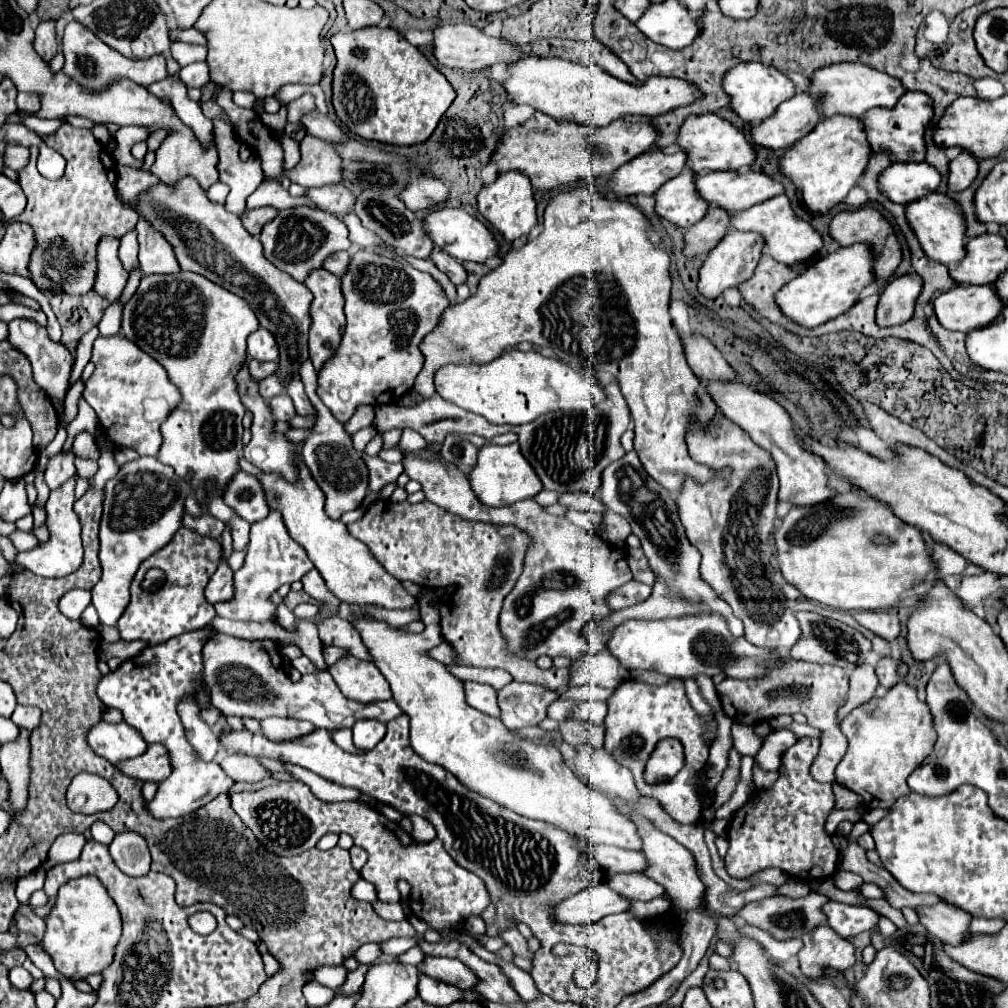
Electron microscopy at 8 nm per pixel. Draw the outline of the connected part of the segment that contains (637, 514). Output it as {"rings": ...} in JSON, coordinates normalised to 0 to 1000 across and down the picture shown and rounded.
{"rings":[[[624,447],[620,453],[606,459],[598,467],[596,495],[606,507],[618,511],[624,517],[626,527],[636,535],[636,543],[650,568],[650,580],[646,592],[640,598],[610,606],[604,614],[600,614],[600,618],[586,616],[580,624],[582,634],[588,636],[592,634],[592,630],[604,628],[610,620],[616,620],[622,614],[664,614],[664,612],[680,612],[680,610],[695,610],[695,608],[715,610],[729,632],[737,630],[737,618],[727,610],[725,602],[717,598],[717,594],[713,594],[707,582],[703,582],[703,578],[695,574],[693,568],[695,551],[680,531],[680,523],[676,521],[670,495],[660,483],[656,483],[650,475],[640,471],[640,465],[630,447]]]}

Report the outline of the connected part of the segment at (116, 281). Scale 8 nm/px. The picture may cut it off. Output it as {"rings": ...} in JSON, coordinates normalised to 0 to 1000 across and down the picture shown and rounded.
{"rings":[[[110,233],[100,235],[100,239],[96,241],[96,275],[92,287],[106,299],[114,299],[120,295],[128,275],[118,257],[118,241],[120,239]]]}

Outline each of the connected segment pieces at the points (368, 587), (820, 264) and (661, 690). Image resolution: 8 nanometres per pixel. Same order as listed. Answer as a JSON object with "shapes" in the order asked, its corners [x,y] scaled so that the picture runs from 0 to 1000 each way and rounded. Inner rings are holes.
{"shapes":[[[[237,457],[237,463],[245,469],[253,469],[259,475],[267,503],[279,507],[287,531],[305,547],[307,555],[313,559],[324,582],[330,586],[332,592],[336,592],[336,596],[352,600],[372,600],[380,604],[410,604],[414,600],[414,594],[404,588],[398,576],[386,570],[378,563],[378,559],[374,559],[370,551],[366,551],[366,545],[346,531],[342,519],[330,517],[322,511],[322,491],[307,471],[301,457],[297,457],[297,477],[293,481],[285,479],[277,471],[263,471],[255,467],[255,463],[251,463],[247,457]]],[[[848,241],[842,245],[834,245],[832,249],[814,255],[801,269],[783,279],[771,293],[771,303],[777,311],[793,322],[811,324],[846,305],[854,293],[854,289],[868,279],[866,267],[866,245],[862,241]]],[[[630,674],[618,676],[610,688],[604,691],[604,707],[600,713],[600,745],[608,751],[616,751],[616,759],[628,765],[632,783],[640,791],[650,791],[660,801],[660,805],[670,811],[672,816],[689,816],[695,811],[695,795],[691,783],[695,781],[695,769],[699,767],[703,755],[703,739],[699,737],[699,717],[686,701],[680,680],[676,674],[666,674],[660,680],[644,680]],[[670,731],[680,741],[680,761],[672,771],[658,777],[640,775],[640,757],[648,747],[654,733]]]]}

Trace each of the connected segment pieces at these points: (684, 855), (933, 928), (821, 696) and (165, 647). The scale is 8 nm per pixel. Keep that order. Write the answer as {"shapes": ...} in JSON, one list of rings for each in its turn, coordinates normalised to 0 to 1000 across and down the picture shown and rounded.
{"shapes":[[[[626,807],[624,813],[632,818],[632,826],[634,826],[636,834],[638,834],[636,846],[642,852],[640,868],[646,870],[646,872],[650,872],[652,876],[656,876],[660,880],[660,884],[666,888],[666,892],[672,896],[672,900],[676,900],[680,904],[695,900],[695,888],[697,888],[699,880],[697,880],[697,876],[695,876],[695,872],[691,868],[688,848],[680,840],[676,840],[676,836],[668,834],[662,826],[654,824],[654,820],[650,820],[646,813],[636,811],[632,807]]],[[[930,896],[928,900],[912,900],[908,902],[914,910],[914,916],[922,922],[922,926],[930,928],[938,938],[953,938],[961,932],[961,916],[963,908],[941,900],[941,896]]],[[[785,656],[775,658],[771,666],[765,666],[763,672],[745,674],[745,676],[731,676],[731,674],[717,674],[711,680],[711,688],[715,697],[719,699],[719,707],[729,711],[729,715],[739,719],[751,719],[755,715],[773,711],[773,709],[789,709],[797,707],[805,721],[816,723],[814,741],[809,753],[809,774],[814,777],[828,777],[828,763],[830,757],[836,753],[840,745],[840,735],[834,723],[828,717],[828,707],[832,699],[838,695],[842,684],[842,672],[830,660],[813,660],[803,656]]],[[[209,622],[182,628],[166,638],[146,642],[136,652],[126,654],[116,666],[102,670],[96,678],[96,689],[104,699],[118,703],[124,711],[124,717],[134,721],[148,739],[162,737],[170,749],[172,767],[158,777],[154,793],[146,799],[150,809],[156,813],[182,811],[211,795],[215,789],[227,787],[227,783],[233,779],[233,775],[223,769],[215,755],[201,755],[195,745],[191,745],[174,705],[174,699],[180,695],[180,691],[193,689],[193,674],[199,674],[199,644],[207,624]]]]}

